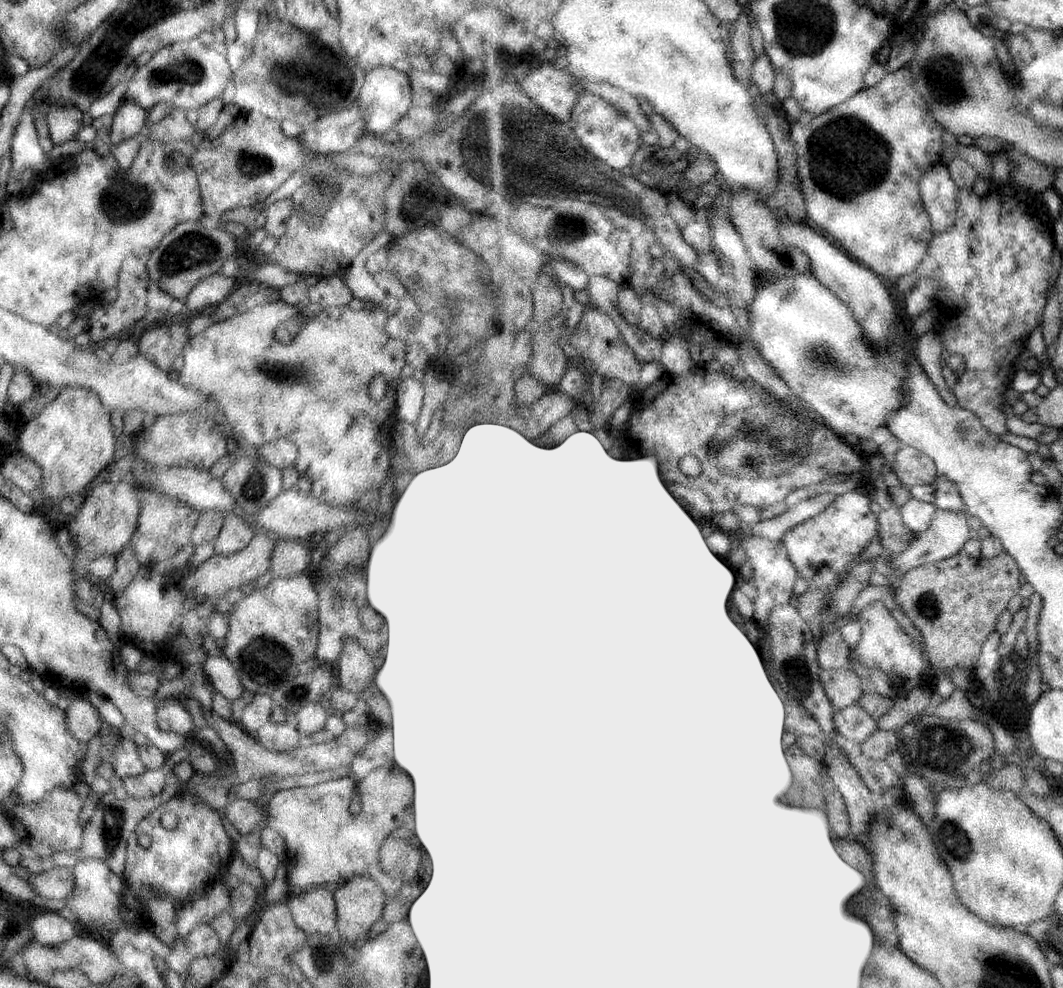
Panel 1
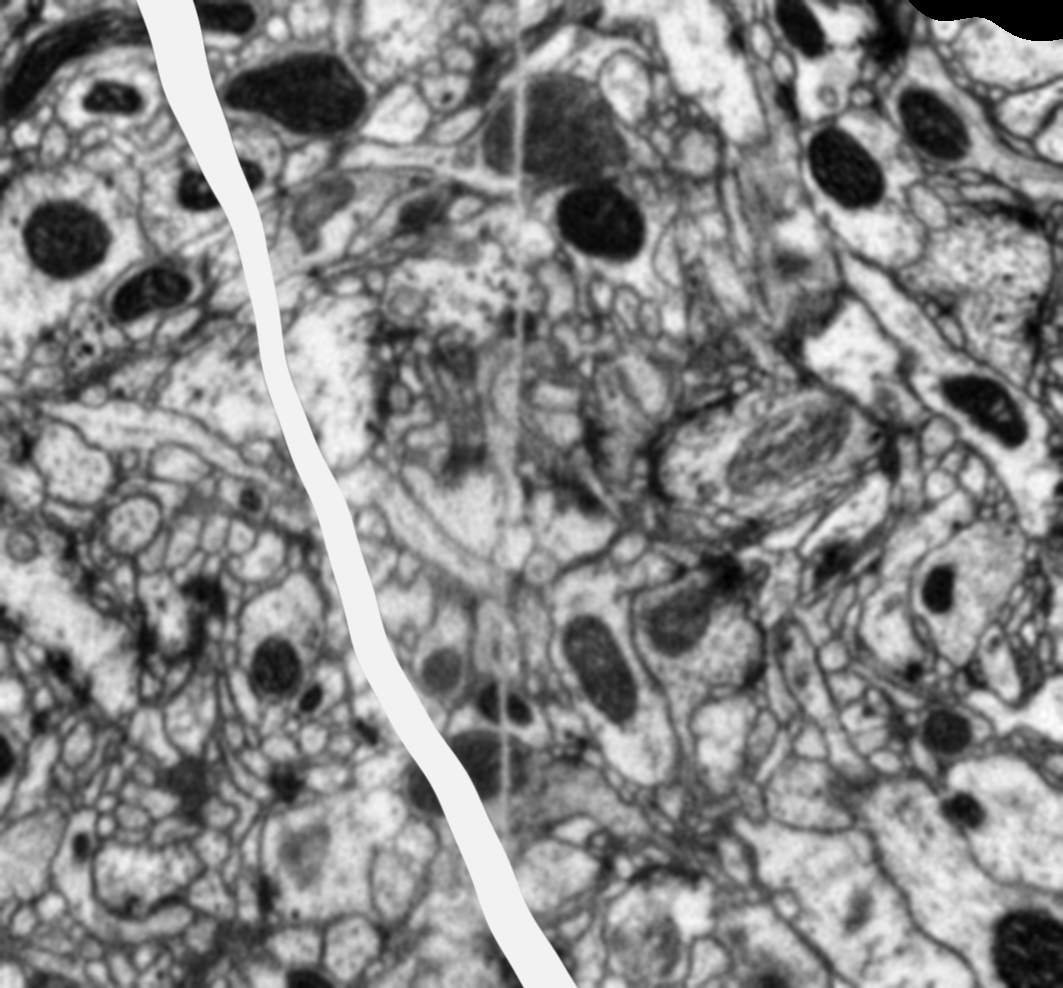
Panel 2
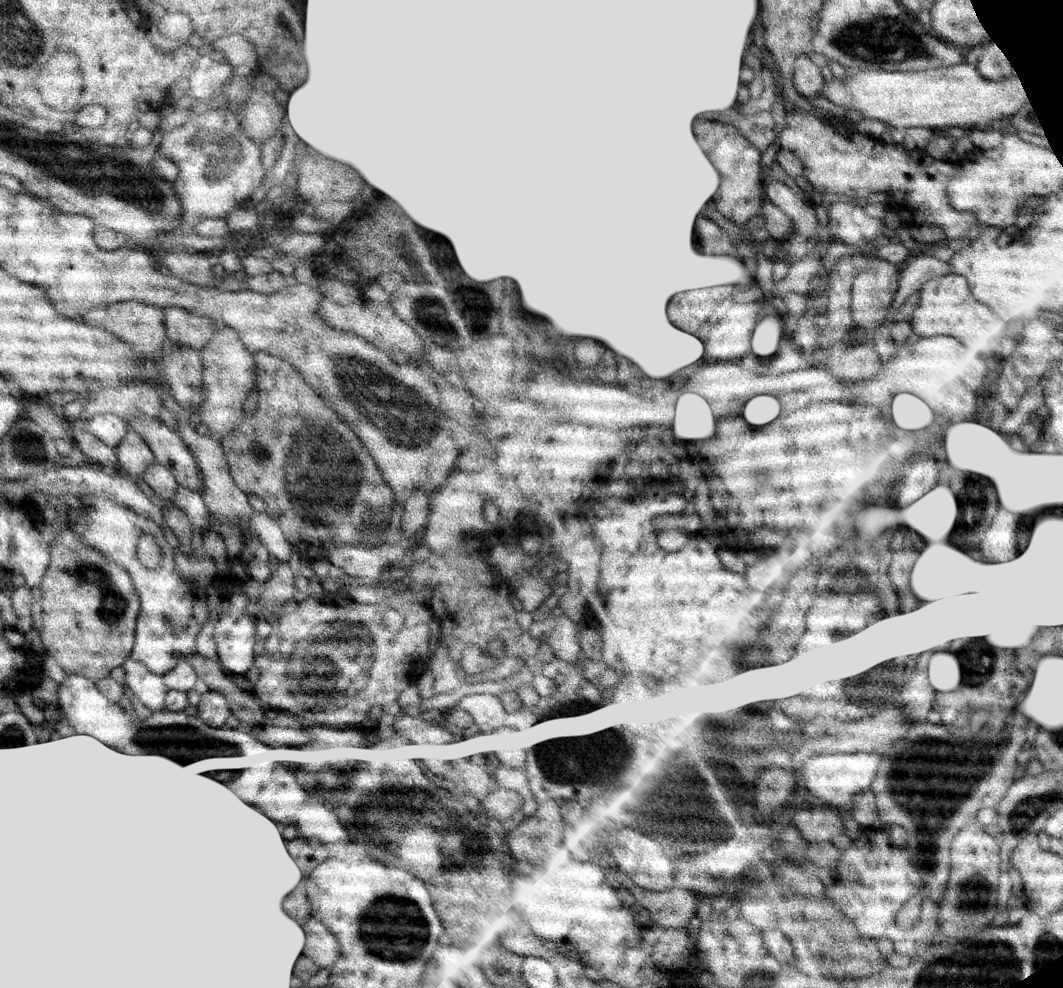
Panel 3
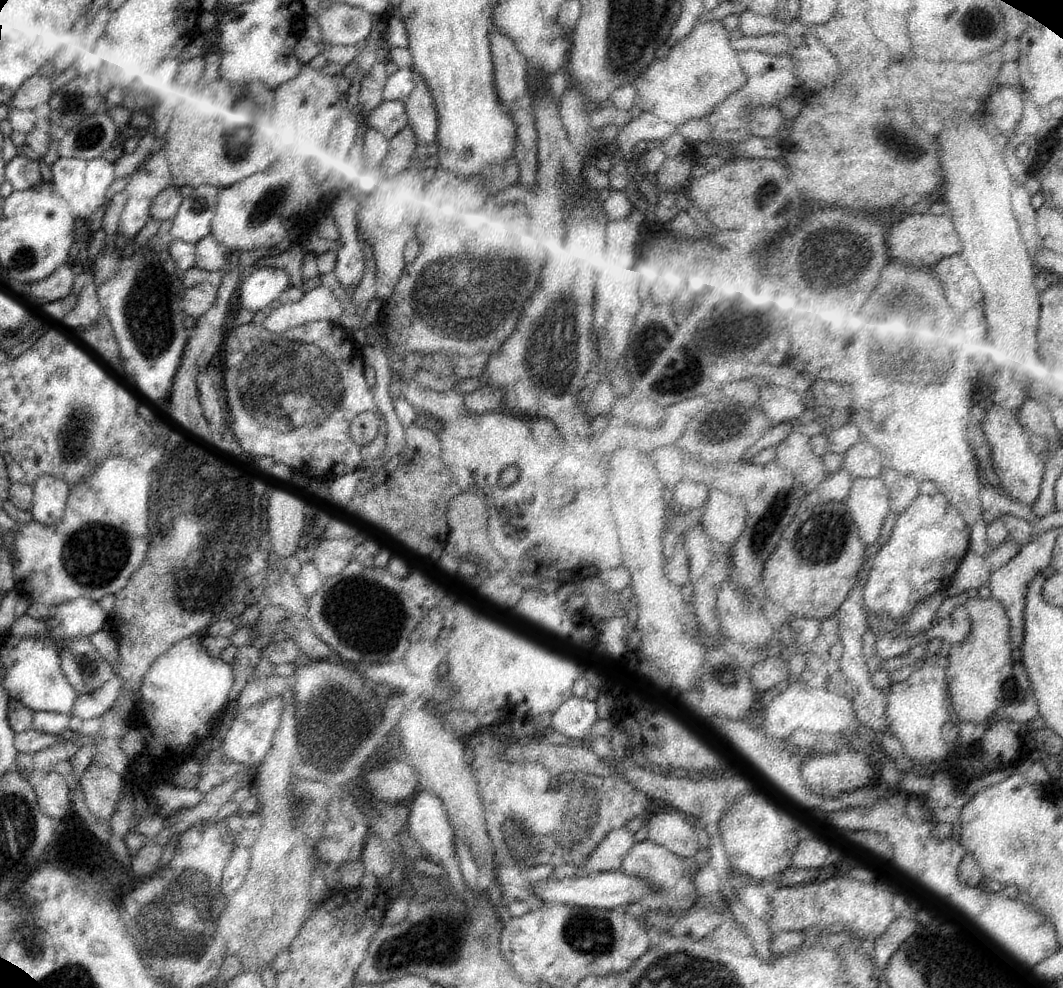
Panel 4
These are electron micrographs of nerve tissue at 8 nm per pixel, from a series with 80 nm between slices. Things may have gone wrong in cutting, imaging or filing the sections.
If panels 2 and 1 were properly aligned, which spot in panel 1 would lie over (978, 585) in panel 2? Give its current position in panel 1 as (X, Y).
(974, 600)

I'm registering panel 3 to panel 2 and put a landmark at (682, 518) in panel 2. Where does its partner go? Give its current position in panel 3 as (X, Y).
(384, 575)

